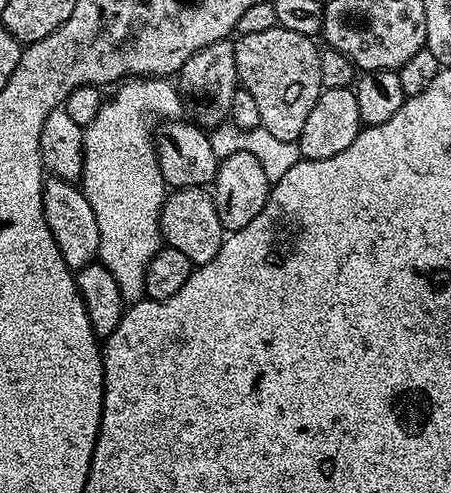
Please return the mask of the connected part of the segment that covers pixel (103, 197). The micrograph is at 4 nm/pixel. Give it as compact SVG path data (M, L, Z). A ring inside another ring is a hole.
M128 78L116 90L113 96L105 99L98 110L98 118L84 129L82 191L90 202L90 210L94 210L94 218L98 218L99 263L105 264L114 274L125 298L140 298L144 296L144 272L162 247L160 211L166 195L166 185L156 157L154 128L148 123L152 116L179 117L185 101L177 85L168 78Z

